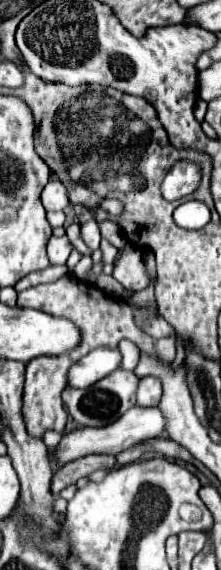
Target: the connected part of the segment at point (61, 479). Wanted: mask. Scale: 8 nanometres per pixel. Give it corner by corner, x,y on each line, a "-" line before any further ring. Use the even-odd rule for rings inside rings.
88,454
78,460
72,460
72,462
64,464
62,470
58,470
58,474
54,474
52,494
54,494
54,498
58,498
58,492
62,488
76,484
76,480
84,478
86,474
90,474
94,470
110,470
114,466
116,466
116,456
108,456
108,454

